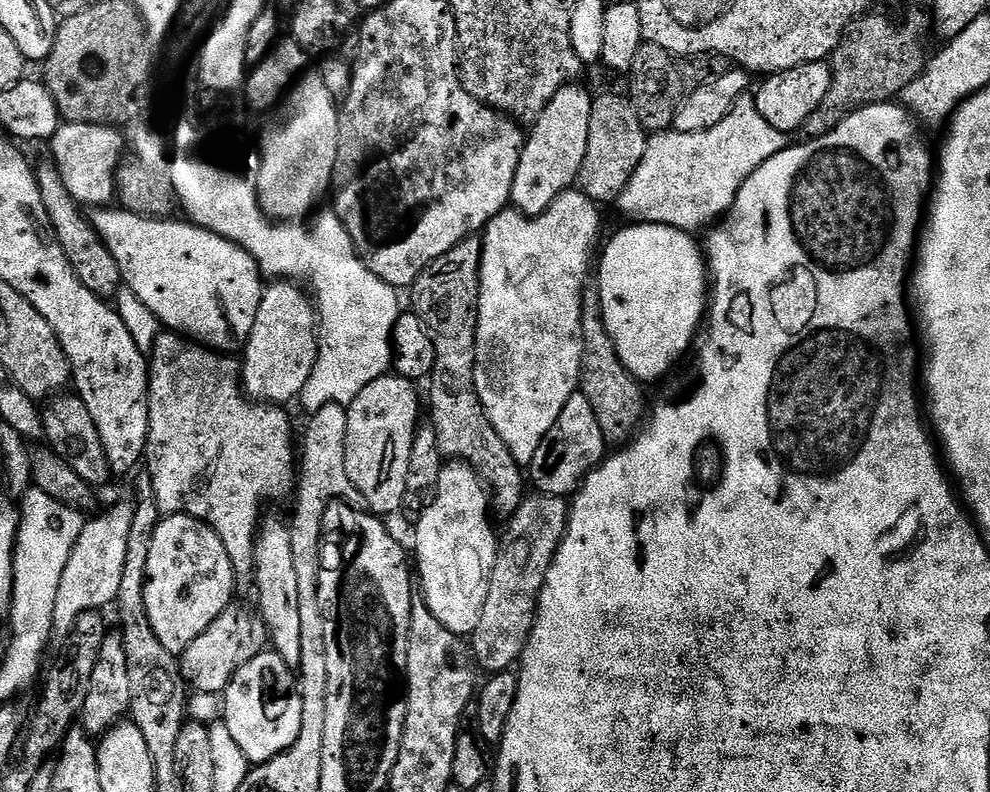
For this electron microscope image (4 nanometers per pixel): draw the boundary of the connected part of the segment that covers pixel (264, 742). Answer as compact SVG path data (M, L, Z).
M266 650L258 658L246 662L238 674L230 682L230 686L222 693L222 723L230 730L234 742L242 746L249 761L253 765L262 764L266 760L272 760L278 754L282 754L298 738L298 730L302 730L302 698L298 687L297 673L277 652Z

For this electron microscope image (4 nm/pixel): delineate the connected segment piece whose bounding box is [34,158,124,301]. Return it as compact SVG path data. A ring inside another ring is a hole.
M44 158L40 165L35 165L34 171L38 182L38 194L42 194L42 206L46 206L56 241L62 246L74 274L78 274L82 286L86 286L90 294L94 294L100 300L111 301L124 284L118 262L114 262L114 254L110 254L104 239L92 227L85 209L73 198L70 190L66 190L66 182L62 182L62 176L58 174L51 159Z

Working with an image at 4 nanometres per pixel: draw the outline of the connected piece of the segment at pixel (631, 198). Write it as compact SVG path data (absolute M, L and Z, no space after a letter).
M745 94L738 98L730 114L726 114L726 118L722 118L722 122L718 122L718 126L711 130L702 130L698 134L661 130L649 135L646 154L642 154L642 162L638 162L634 178L630 178L626 190L622 190L618 207L622 215L629 216L632 224L674 226L690 233L695 233L696 228L707 229L719 221L716 220L719 216L724 218L731 213L746 178L750 178L758 166L774 158L774 154L789 147L789 144L789 137L785 133L774 130L774 126L770 126L770 122L758 114L755 95Z

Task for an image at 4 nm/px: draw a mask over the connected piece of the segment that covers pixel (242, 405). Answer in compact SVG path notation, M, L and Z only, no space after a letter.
M164 330L154 341L150 351L150 367L148 369L148 441L144 447L144 460L148 468L146 474L152 479L154 498L158 502L164 516L193 516L203 524L208 524L222 538L226 546L226 554L230 554L230 562L234 566L237 589L251 589L254 584L253 573L256 571L256 538L262 524L260 511L267 500L284 500L296 491L298 479L298 448L292 445L292 420L284 413L279 404L259 403L249 399L241 387L241 361L228 354L221 354L206 348L195 340L179 335L171 330Z

